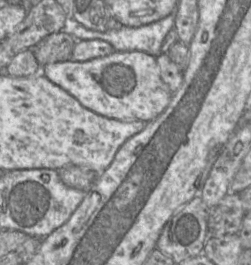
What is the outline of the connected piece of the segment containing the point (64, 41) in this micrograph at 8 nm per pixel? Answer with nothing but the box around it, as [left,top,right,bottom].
[32,31,78,66]

